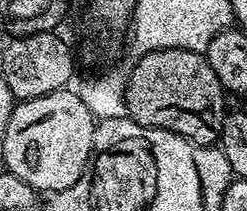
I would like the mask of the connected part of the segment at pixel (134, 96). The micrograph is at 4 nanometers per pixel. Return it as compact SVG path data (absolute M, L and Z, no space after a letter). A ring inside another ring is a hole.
M157 49L139 58L126 78L126 112L132 120L178 133L195 146L214 145L228 112L228 97L205 56L192 49Z

